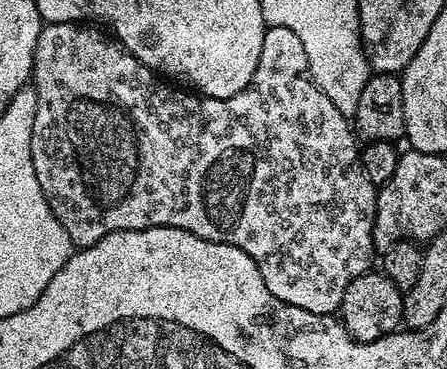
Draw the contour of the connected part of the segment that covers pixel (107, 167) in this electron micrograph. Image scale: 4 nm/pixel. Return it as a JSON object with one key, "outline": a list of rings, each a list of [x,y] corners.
{"outline":[[[82,23],[45,24],[40,33],[40,37],[36,41],[34,69],[32,72],[32,85],[36,89],[36,121],[32,125],[32,165],[36,169],[36,177],[40,181],[40,189],[44,189],[44,197],[48,201],[52,213],[56,213],[60,225],[64,225],[64,229],[68,233],[68,237],[71,241],[74,242],[75,248],[91,247],[92,244],[96,241],[100,241],[108,233],[116,233],[117,231],[139,231],[140,229],[148,229],[149,227],[175,227],[176,229],[184,229],[188,233],[192,233],[201,239],[216,241],[217,243],[227,243],[233,247],[244,249],[244,253],[248,253],[248,257],[252,257],[256,261],[256,265],[260,269],[260,277],[264,277],[264,285],[268,285],[270,292],[280,301],[284,301],[288,305],[296,305],[300,309],[308,309],[308,313],[334,315],[342,306],[344,289],[348,289],[348,285],[352,285],[352,281],[356,281],[356,277],[360,277],[371,270],[373,263],[370,262],[372,262],[373,259],[375,262],[374,214],[376,213],[376,205],[378,204],[378,193],[375,183],[366,176],[362,168],[360,143],[356,138],[355,128],[352,126],[351,120],[346,119],[344,113],[340,113],[340,109],[336,109],[336,105],[332,105],[332,101],[328,101],[328,97],[324,97],[324,93],[321,89],[314,84],[314,79],[310,75],[310,66],[308,65],[308,53],[304,53],[304,45],[300,45],[300,37],[296,37],[296,33],[292,33],[292,29],[267,26],[266,32],[264,33],[264,49],[260,49],[260,61],[256,65],[256,73],[252,77],[250,86],[227,99],[208,99],[199,97],[194,93],[187,93],[185,90],[182,90],[183,92],[177,91],[177,89],[174,88],[177,86],[171,85],[169,82],[159,78],[150,68],[145,67],[132,52],[127,51],[117,39],[111,37],[109,34],[106,34],[107,36],[101,35],[100,32],[93,31],[93,29],[98,30],[93,26],[83,25]]]}

